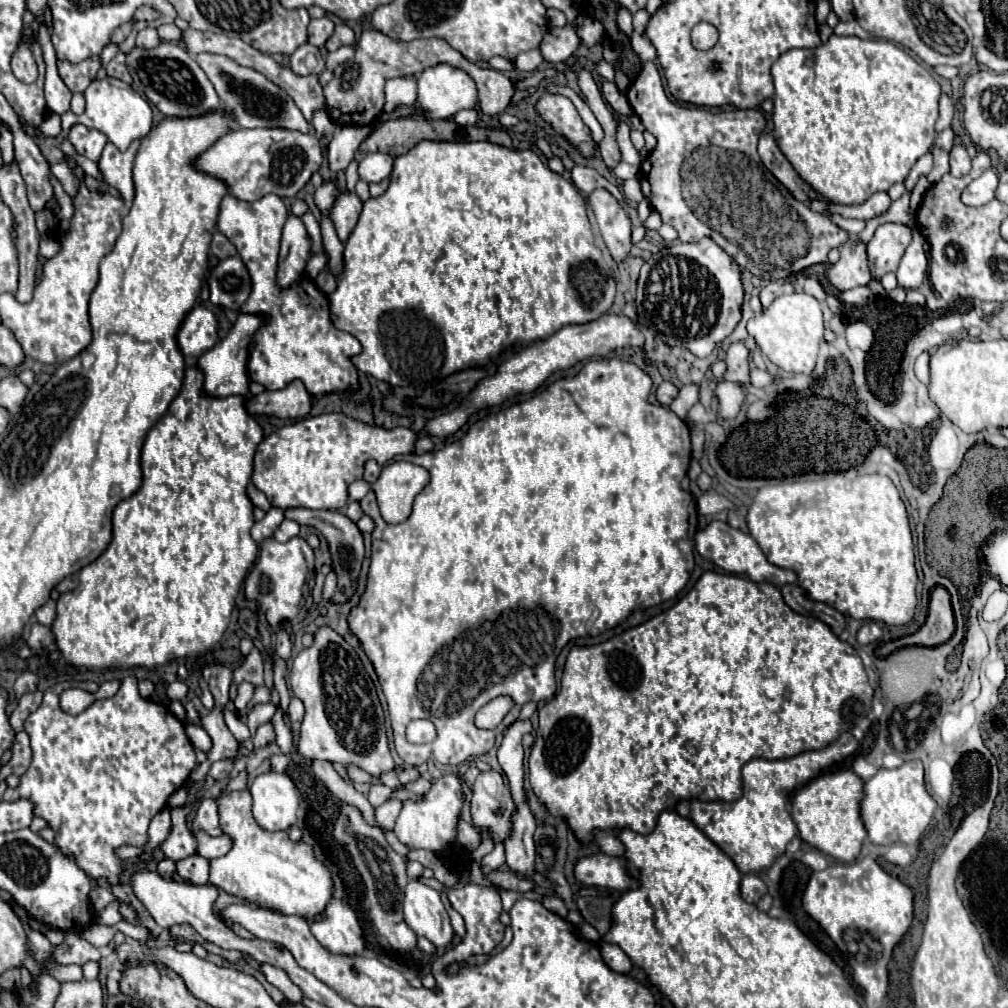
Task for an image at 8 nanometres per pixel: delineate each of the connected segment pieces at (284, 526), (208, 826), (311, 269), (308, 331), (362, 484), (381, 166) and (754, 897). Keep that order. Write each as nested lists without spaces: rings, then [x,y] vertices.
[[[285,519],[285,521],[277,527],[277,531],[275,531],[275,539],[277,539],[277,541],[289,541],[289,539],[293,539],[293,537],[297,537],[297,535],[299,535],[299,523],[289,521],[289,519]]]
[[[203,799],[199,809],[197,809],[197,817],[195,817],[195,831],[207,831],[209,835],[217,837],[221,835],[221,831],[217,829],[217,803],[215,799]]]
[[[313,255],[305,267],[305,275],[309,277],[317,277],[319,271],[323,271],[327,265],[327,257],[325,255]]]
[[[227,195],[217,219],[217,229],[237,247],[237,253],[251,275],[253,289],[249,299],[241,305],[241,313],[263,317],[263,325],[253,335],[249,377],[265,389],[283,389],[299,379],[315,399],[331,393],[357,391],[359,375],[351,357],[361,353],[361,343],[351,333],[333,325],[327,295],[323,297],[313,281],[311,289],[281,289],[275,281],[285,219],[287,209],[277,195],[265,195],[253,203],[237,201],[233,195]]]
[[[357,479],[353,485],[349,485],[349,499],[351,501],[361,501],[367,495],[369,489],[371,489],[371,485],[365,479]]]
[[[367,153],[359,163],[359,175],[367,183],[379,183],[389,177],[393,169],[393,159],[387,153]]]
[[[753,873],[743,875],[743,879],[741,879],[741,897],[747,903],[757,903],[765,893],[767,893],[767,887],[757,875],[753,875]]]

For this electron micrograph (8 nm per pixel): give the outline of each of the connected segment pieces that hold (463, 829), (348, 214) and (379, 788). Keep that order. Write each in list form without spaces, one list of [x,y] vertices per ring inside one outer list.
[[[459,821],[459,843],[467,849],[467,851],[475,851],[481,843],[481,835],[477,833],[475,827],[471,827],[467,821]]]
[[[341,191],[341,197],[337,197],[337,201],[331,209],[331,217],[333,217],[333,223],[335,223],[335,229],[339,233],[341,243],[345,243],[347,237],[351,235],[351,231],[355,229],[361,207],[363,207],[363,203],[359,201],[359,197],[355,193]]]
[[[373,785],[371,791],[369,791],[369,801],[371,801],[373,807],[379,807],[381,803],[389,801],[391,793],[393,793],[393,791],[391,791],[389,787],[385,787],[385,785]]]

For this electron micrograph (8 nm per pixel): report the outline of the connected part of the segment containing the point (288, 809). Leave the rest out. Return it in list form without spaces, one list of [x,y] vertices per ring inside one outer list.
[[[275,771],[261,773],[249,791],[253,795],[253,816],[263,829],[279,831],[297,823],[299,791],[289,775]]]

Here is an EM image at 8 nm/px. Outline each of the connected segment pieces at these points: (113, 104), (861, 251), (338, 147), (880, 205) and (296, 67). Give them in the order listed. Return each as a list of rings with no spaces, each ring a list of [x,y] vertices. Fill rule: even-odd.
[[[105,77],[101,81],[93,81],[87,89],[85,89],[85,101],[87,101],[87,109],[83,115],[75,115],[68,111],[61,115],[62,129],[68,132],[70,128],[76,123],[83,123],[87,127],[93,127],[101,133],[107,135],[107,139],[119,149],[125,151],[131,141],[135,139],[143,139],[151,127],[153,127],[153,113],[149,107],[149,101],[143,99],[131,85],[113,79],[113,77]]]
[[[849,239],[839,251],[841,259],[827,271],[829,283],[839,291],[847,291],[857,285],[867,285],[871,273],[865,257],[865,245],[857,243],[855,239]]]
[[[337,125],[333,139],[327,149],[329,167],[333,173],[339,173],[347,169],[351,159],[355,157],[355,151],[359,143],[371,133],[373,129],[369,125]]]
[[[875,193],[861,205],[829,205],[829,209],[835,211],[835,213],[841,213],[843,217],[867,221],[871,217],[885,213],[889,209],[889,205],[891,205],[891,199],[889,199],[887,193]]]
[[[303,43],[293,55],[291,55],[291,69],[297,75],[311,75],[311,73],[321,73],[325,69],[325,57],[321,51],[311,45]]]

